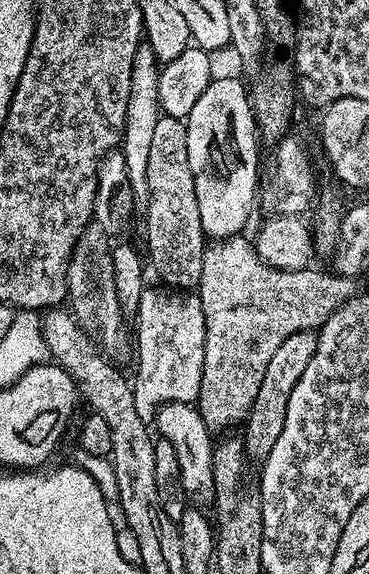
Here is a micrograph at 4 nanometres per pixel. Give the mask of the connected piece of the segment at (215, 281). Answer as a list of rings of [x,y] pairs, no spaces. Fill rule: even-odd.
[[[243,235],[228,237],[212,244],[215,246],[212,249],[210,246],[204,252],[197,288],[201,307],[207,305],[207,313],[204,315],[204,371],[197,408],[201,419],[215,435],[234,430],[231,429],[234,425],[239,427],[246,422],[253,407],[253,399],[257,399],[261,379],[265,379],[265,371],[277,347],[281,347],[289,335],[318,330],[329,319],[329,315],[346,303],[353,293],[352,282],[345,276],[330,277],[327,273],[318,273],[315,267],[301,270],[274,269],[259,258],[254,244],[245,238]]]

